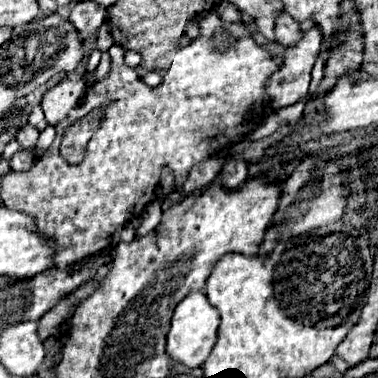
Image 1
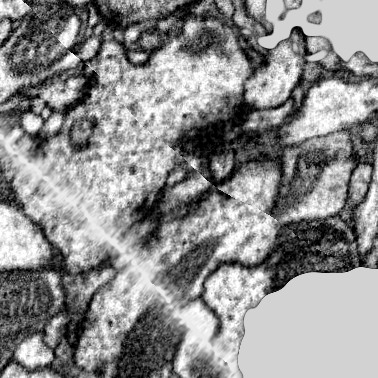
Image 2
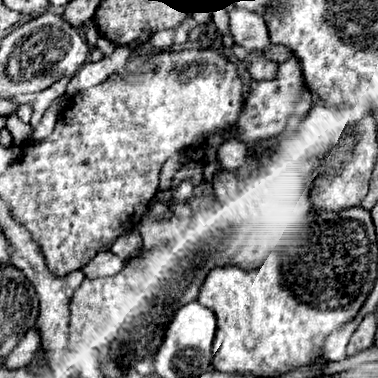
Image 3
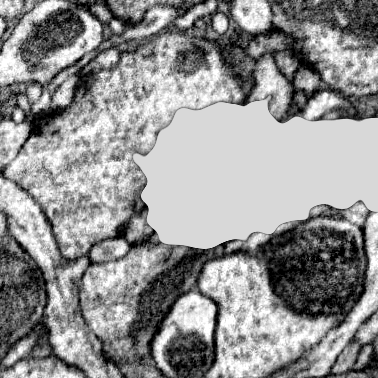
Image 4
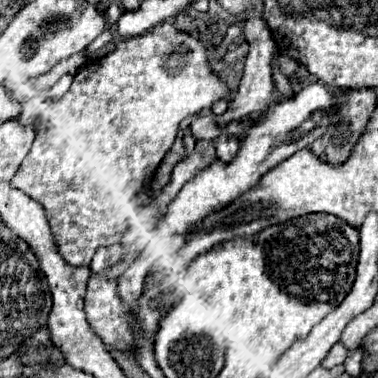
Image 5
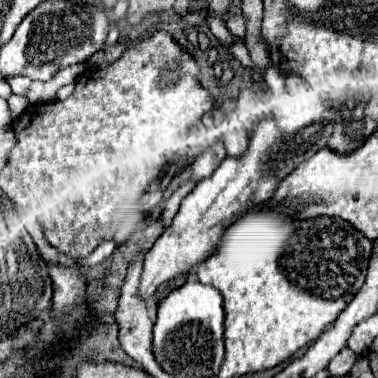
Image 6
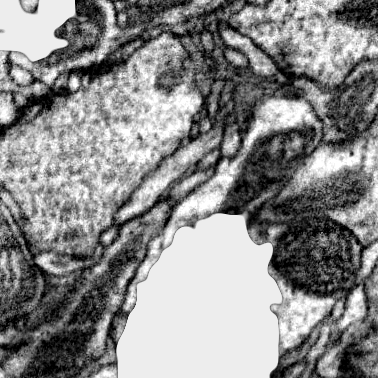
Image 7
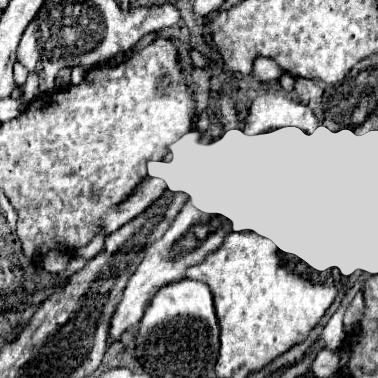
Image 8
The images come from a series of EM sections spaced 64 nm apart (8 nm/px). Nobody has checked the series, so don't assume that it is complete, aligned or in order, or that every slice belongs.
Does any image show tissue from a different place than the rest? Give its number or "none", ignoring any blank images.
none

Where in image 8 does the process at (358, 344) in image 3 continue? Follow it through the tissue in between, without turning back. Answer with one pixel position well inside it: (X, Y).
(326, 365)

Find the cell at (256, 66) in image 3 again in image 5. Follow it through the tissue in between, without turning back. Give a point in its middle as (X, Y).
(289, 66)

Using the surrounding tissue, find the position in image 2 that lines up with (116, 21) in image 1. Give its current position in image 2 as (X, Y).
(107, 3)

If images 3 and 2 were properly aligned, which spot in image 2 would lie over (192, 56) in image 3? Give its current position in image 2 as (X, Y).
(191, 31)

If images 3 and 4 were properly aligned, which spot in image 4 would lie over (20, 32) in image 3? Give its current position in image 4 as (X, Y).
(30, 17)

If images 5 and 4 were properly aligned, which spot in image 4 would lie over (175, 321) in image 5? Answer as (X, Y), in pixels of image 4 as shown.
(168, 316)

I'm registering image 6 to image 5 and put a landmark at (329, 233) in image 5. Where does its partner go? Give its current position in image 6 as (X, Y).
(341, 236)

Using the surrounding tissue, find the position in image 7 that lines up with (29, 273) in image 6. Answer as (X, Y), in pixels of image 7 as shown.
(23, 276)

